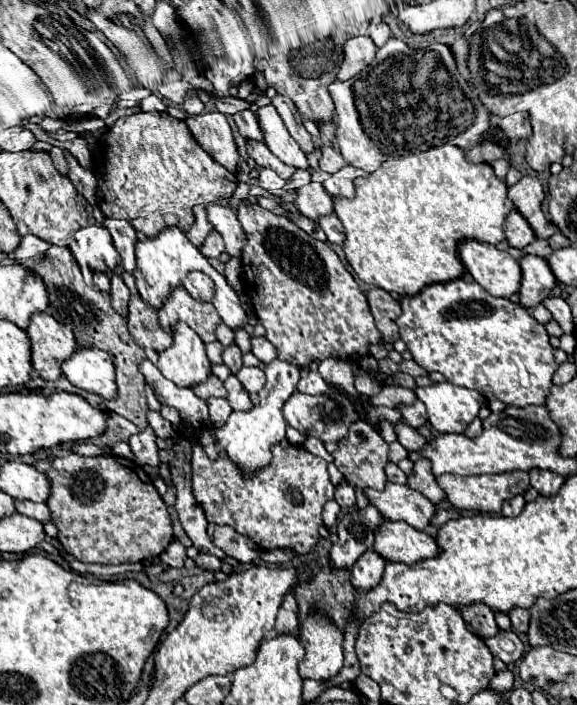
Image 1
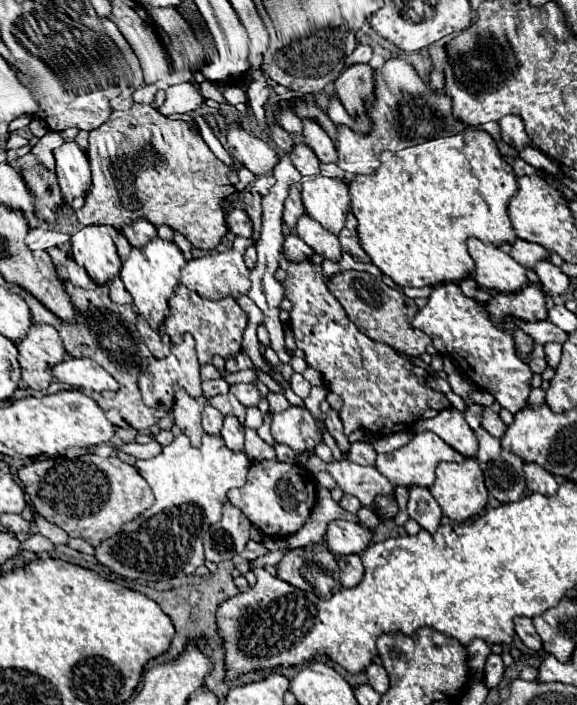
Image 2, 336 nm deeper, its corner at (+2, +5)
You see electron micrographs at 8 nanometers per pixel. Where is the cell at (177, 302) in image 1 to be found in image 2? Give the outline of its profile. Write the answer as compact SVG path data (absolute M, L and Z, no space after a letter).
M180 284L174 292L174 296L168 302L170 306L170 314L164 320L164 330L170 336L170 340L174 344L182 342L182 336L188 332L194 336L196 340L196 352L198 352L198 360L200 364L210 364L212 358L218 354L222 358L234 356L240 352L240 344L242 344L242 334L246 330L246 322L248 316L244 314L244 310L236 304L234 298L220 298L220 300L208 300L198 296L196 292L192 292L190 288L186 288L184 284Z

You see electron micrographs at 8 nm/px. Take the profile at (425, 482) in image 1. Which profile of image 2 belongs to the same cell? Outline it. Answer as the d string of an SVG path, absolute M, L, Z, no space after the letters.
M422 486L410 488L408 514L428 532L436 532L436 528L440 526L440 520L442 520L442 510L440 510L438 502L432 498L430 490L422 488Z

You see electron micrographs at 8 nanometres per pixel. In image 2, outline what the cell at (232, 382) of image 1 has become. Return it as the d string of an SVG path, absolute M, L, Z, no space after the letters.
M226 416L220 436L232 450L244 450L244 424L238 422L238 418Z

